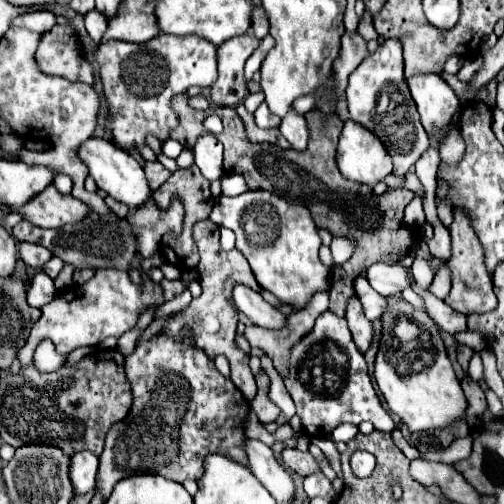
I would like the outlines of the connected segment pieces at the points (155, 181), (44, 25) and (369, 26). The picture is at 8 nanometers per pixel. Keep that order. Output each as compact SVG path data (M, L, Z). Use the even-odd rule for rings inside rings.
M144 162L144 172L146 172L146 180L148 180L148 186L152 192L158 190L170 178L170 172L164 170L164 166L160 166L160 162Z
M46 10L24 14L12 22L12 26L24 26L24 28L36 30L36 32L48 32L54 24L56 24L56 16L52 12L46 12Z
M364 10L362 18L360 18L360 24L358 24L358 32L360 32L360 36L364 36L366 40L377 40L379 37L375 30L373 19L368 10Z

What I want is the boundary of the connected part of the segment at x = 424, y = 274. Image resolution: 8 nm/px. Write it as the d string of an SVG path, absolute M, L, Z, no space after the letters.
M416 258L416 260L414 260L414 264L412 264L412 274L414 274L414 278L416 278L416 284L418 284L420 288L428 290L428 286L432 284L434 274L432 274L430 264L428 264L424 258Z

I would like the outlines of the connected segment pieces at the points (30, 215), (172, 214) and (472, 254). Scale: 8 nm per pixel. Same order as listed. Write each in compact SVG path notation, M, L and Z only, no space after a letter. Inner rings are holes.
M52 184L32 198L24 208L16 208L24 218L40 228L62 228L64 224L74 224L90 214L90 206L72 198L70 194L60 194Z
M175 196L170 208L162 210L154 200L130 210L128 222L132 224L132 232L136 232L136 248L138 254L150 258L158 252L160 242L166 234L180 234L184 220L184 206Z
M462 206L454 208L454 220L448 226L448 230L450 230L450 238L452 238L452 256L446 260L446 264L448 264L450 276L452 276L452 288L444 302L462 314L472 314L472 312L484 314L484 312L496 310L498 300L492 290L492 276L484 264L484 248L476 236L476 230L472 228L472 220L462 210Z

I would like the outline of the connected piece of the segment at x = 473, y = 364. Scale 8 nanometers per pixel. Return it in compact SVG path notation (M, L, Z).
M475 352L469 362L468 374L475 382L480 381L483 377L483 363L479 353Z

